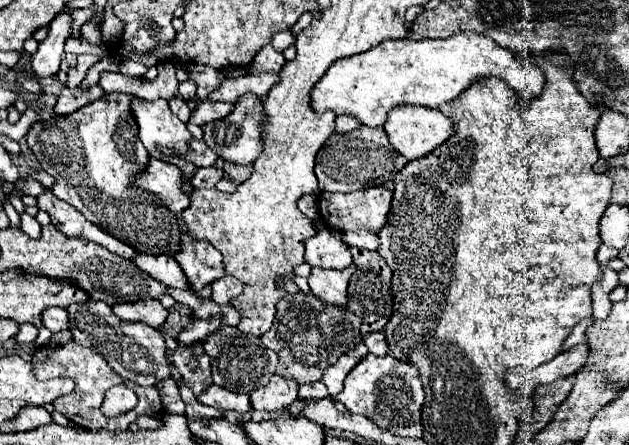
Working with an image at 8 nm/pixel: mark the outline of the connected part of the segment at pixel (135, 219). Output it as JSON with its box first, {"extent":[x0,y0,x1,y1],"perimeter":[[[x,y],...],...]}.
{"extent":[25,97,181,255],"perimeter":[[[103,97],[71,115],[39,121],[25,139],[41,169],[55,179],[51,191],[57,199],[73,205],[85,219],[139,253],[175,255],[181,247],[177,215],[153,193],[133,183],[133,177],[147,169],[149,153],[139,141],[133,115],[129,115],[129,99],[135,97]]]}

